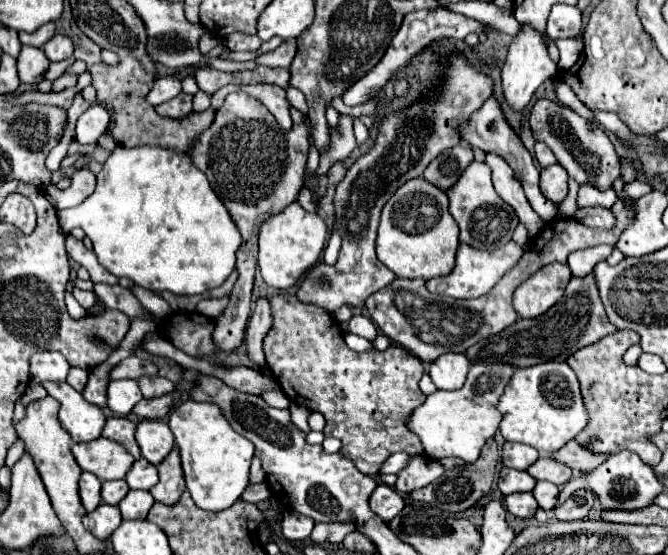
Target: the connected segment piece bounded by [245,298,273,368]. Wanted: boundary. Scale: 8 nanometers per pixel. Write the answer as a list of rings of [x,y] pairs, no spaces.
[[[259,298],[255,302],[255,310],[247,328],[247,350],[249,350],[249,358],[255,362],[255,368],[265,366],[265,354],[263,354],[263,338],[265,334],[271,330],[271,302],[269,298]]]

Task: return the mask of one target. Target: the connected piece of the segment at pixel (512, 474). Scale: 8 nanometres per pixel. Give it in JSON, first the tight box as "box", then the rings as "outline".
{"box":[499,468,537,496],"outline":[[[501,468],[499,472],[499,490],[507,496],[507,494],[515,494],[515,492],[531,492],[533,486],[537,484],[537,480],[533,476],[529,476],[527,472],[521,470],[513,470],[513,468]]]}

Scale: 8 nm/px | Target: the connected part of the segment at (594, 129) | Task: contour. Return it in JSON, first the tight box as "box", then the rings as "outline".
{"box":[529,100,621,190],"outline":[[[537,100],[531,110],[529,124],[531,124],[535,140],[547,144],[553,150],[557,162],[579,184],[591,182],[591,184],[599,186],[601,190],[605,190],[605,188],[611,188],[613,180],[621,174],[619,156],[617,156],[611,140],[607,138],[607,134],[599,126],[595,126],[595,124],[587,122],[585,118],[581,118],[579,114],[575,114],[571,108],[561,106],[553,100]]]}

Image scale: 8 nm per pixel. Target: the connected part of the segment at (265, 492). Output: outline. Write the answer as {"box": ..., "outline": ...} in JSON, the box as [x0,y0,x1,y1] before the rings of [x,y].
{"box":[240,482,272,504],"outline":[[[262,482],[249,485],[241,495],[240,499],[245,502],[257,504],[260,501],[269,499],[272,494],[271,488],[269,488],[267,482]]]}

